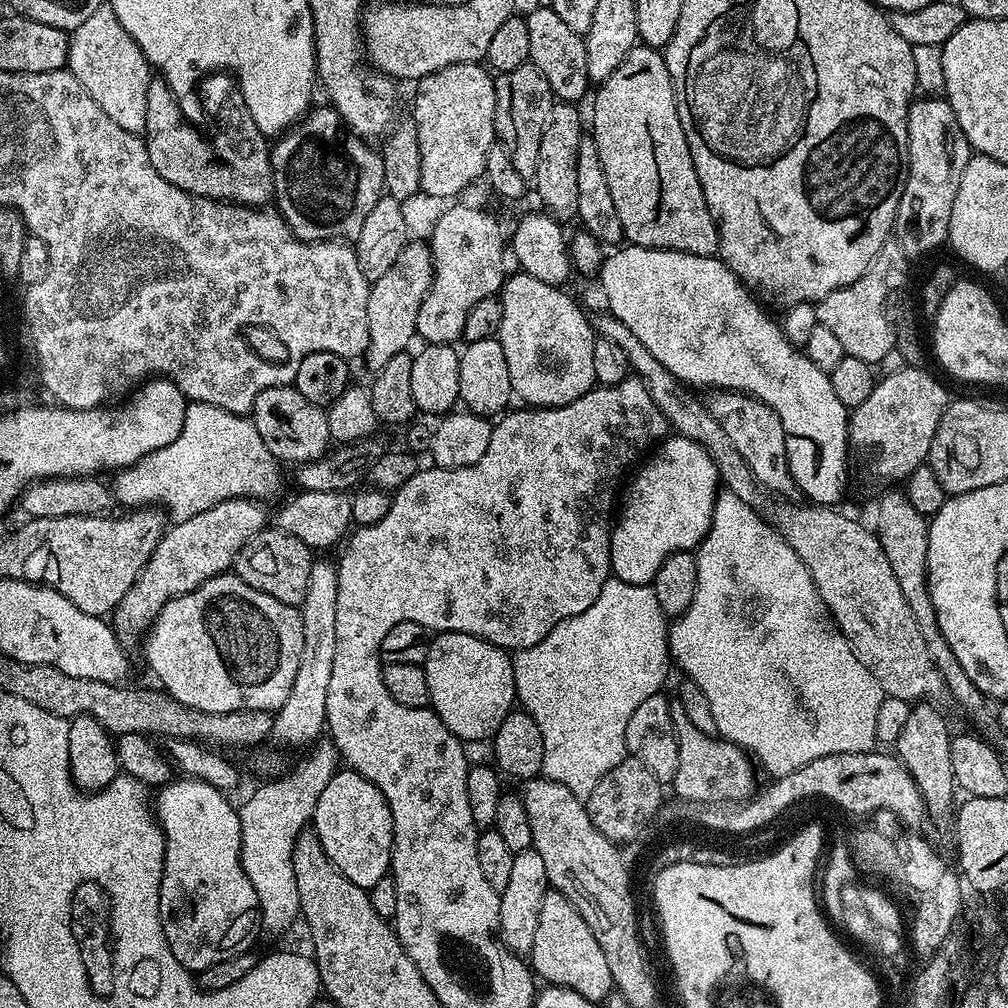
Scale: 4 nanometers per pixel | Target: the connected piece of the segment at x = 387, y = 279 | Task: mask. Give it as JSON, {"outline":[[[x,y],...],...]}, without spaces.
{"outline":[[[409,242],[398,254],[398,262],[382,274],[382,278],[371,281],[368,289],[368,350],[366,361],[372,370],[379,370],[394,358],[394,354],[405,351],[411,340],[417,339],[418,310],[422,310],[422,302],[432,285],[432,275],[436,266],[431,247],[427,243]]]}

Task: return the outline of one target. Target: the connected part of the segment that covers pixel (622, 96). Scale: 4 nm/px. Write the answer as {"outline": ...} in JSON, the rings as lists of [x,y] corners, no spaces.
{"outline":[[[637,43],[636,47],[622,58],[618,70],[611,72],[606,79],[599,81],[600,88],[591,97],[592,120],[590,116],[590,135],[597,144],[598,155],[614,198],[618,219],[624,231],[623,239],[628,244],[647,248],[665,248],[675,252],[685,252],[695,256],[716,256],[720,251],[720,235],[716,220],[706,206],[698,174],[678,118],[676,91],[672,85],[672,75],[664,61],[661,49],[650,48]]]}

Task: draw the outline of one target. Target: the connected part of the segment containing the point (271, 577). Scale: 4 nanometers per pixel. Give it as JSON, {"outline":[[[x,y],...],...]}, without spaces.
{"outline":[[[265,530],[242,546],[236,556],[234,572],[246,586],[254,586],[254,590],[262,590],[262,594],[270,594],[270,598],[278,598],[283,604],[299,606],[310,586],[313,559],[313,549],[298,542],[298,538],[279,530]]]}

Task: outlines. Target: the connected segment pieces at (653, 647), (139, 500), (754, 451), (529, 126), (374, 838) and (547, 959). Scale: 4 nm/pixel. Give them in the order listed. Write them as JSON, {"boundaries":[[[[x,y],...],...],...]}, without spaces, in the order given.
{"boundaries":[[[[609,578],[602,586],[598,598],[594,598],[594,602],[590,606],[586,606],[586,610],[582,610],[582,614],[574,614],[570,618],[558,622],[558,626],[554,626],[554,630],[550,630],[550,634],[546,634],[546,638],[542,638],[542,642],[538,642],[529,648],[521,648],[512,656],[514,686],[516,687],[516,698],[519,707],[530,713],[534,718],[534,722],[538,722],[538,730],[542,730],[542,746],[544,747],[543,775],[547,779],[562,782],[562,786],[566,786],[576,796],[587,798],[590,790],[594,790],[594,786],[598,786],[602,774],[610,774],[610,770],[614,770],[614,766],[618,766],[618,762],[622,762],[626,758],[628,751],[626,746],[626,722],[630,722],[630,714],[634,714],[634,710],[638,710],[638,706],[642,706],[642,702],[646,702],[646,698],[657,695],[663,689],[660,687],[663,686],[664,679],[668,676],[668,664],[670,668],[669,627],[669,617],[665,616],[662,606],[658,606],[658,594],[654,594],[651,586],[627,584],[621,580]]],[[[192,402],[186,410],[178,438],[174,438],[170,446],[146,454],[137,464],[119,469],[115,473],[116,481],[111,481],[110,487],[117,505],[128,504],[124,506],[132,510],[155,506],[173,521],[178,521],[194,518],[194,514],[202,514],[202,510],[210,510],[210,506],[218,506],[218,502],[233,498],[267,501],[267,496],[274,495],[280,488],[280,468],[281,461],[266,450],[262,434],[258,434],[248,416],[235,416],[218,406]]],[[[716,390],[709,396],[712,397],[707,398],[706,405],[710,414],[720,420],[730,442],[734,442],[734,450],[742,454],[746,466],[750,466],[756,481],[772,494],[793,491],[792,475],[788,473],[786,438],[780,415],[770,406],[763,404],[761,400],[745,396],[743,392]]],[[[531,62],[518,66],[518,70],[499,73],[496,81],[496,138],[499,144],[510,150],[510,159],[514,162],[518,174],[526,181],[535,181],[538,170],[538,145],[542,142],[542,126],[546,126],[546,118],[550,118],[550,110],[554,97],[550,90],[550,82],[542,78],[542,74]]],[[[338,770],[330,782],[326,782],[326,790],[322,790],[322,798],[318,798],[318,806],[310,821],[322,842],[322,850],[338,866],[350,882],[362,889],[374,886],[383,876],[389,875],[392,866],[392,815],[386,798],[362,774],[351,770]]],[[[550,890],[542,898],[530,967],[541,981],[544,979],[549,985],[569,988],[582,994],[582,998],[597,1002],[607,1001],[614,988],[610,962],[606,962],[606,954],[602,954],[602,946],[598,946],[598,938],[594,938],[590,926],[586,926],[586,918],[582,918],[570,898],[555,890]]]]}

